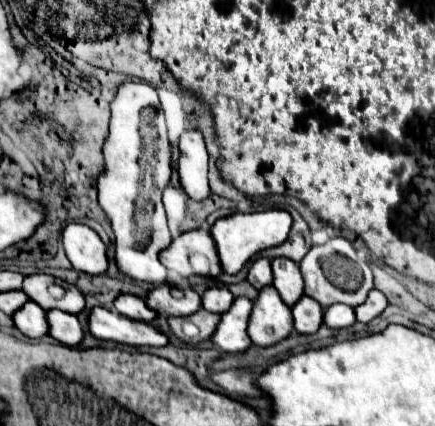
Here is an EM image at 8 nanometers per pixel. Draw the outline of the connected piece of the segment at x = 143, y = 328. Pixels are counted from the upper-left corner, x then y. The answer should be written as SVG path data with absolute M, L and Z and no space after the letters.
M96 306L88 318L90 332L100 340L112 340L128 346L166 346L168 336L148 322L130 320L122 314Z

